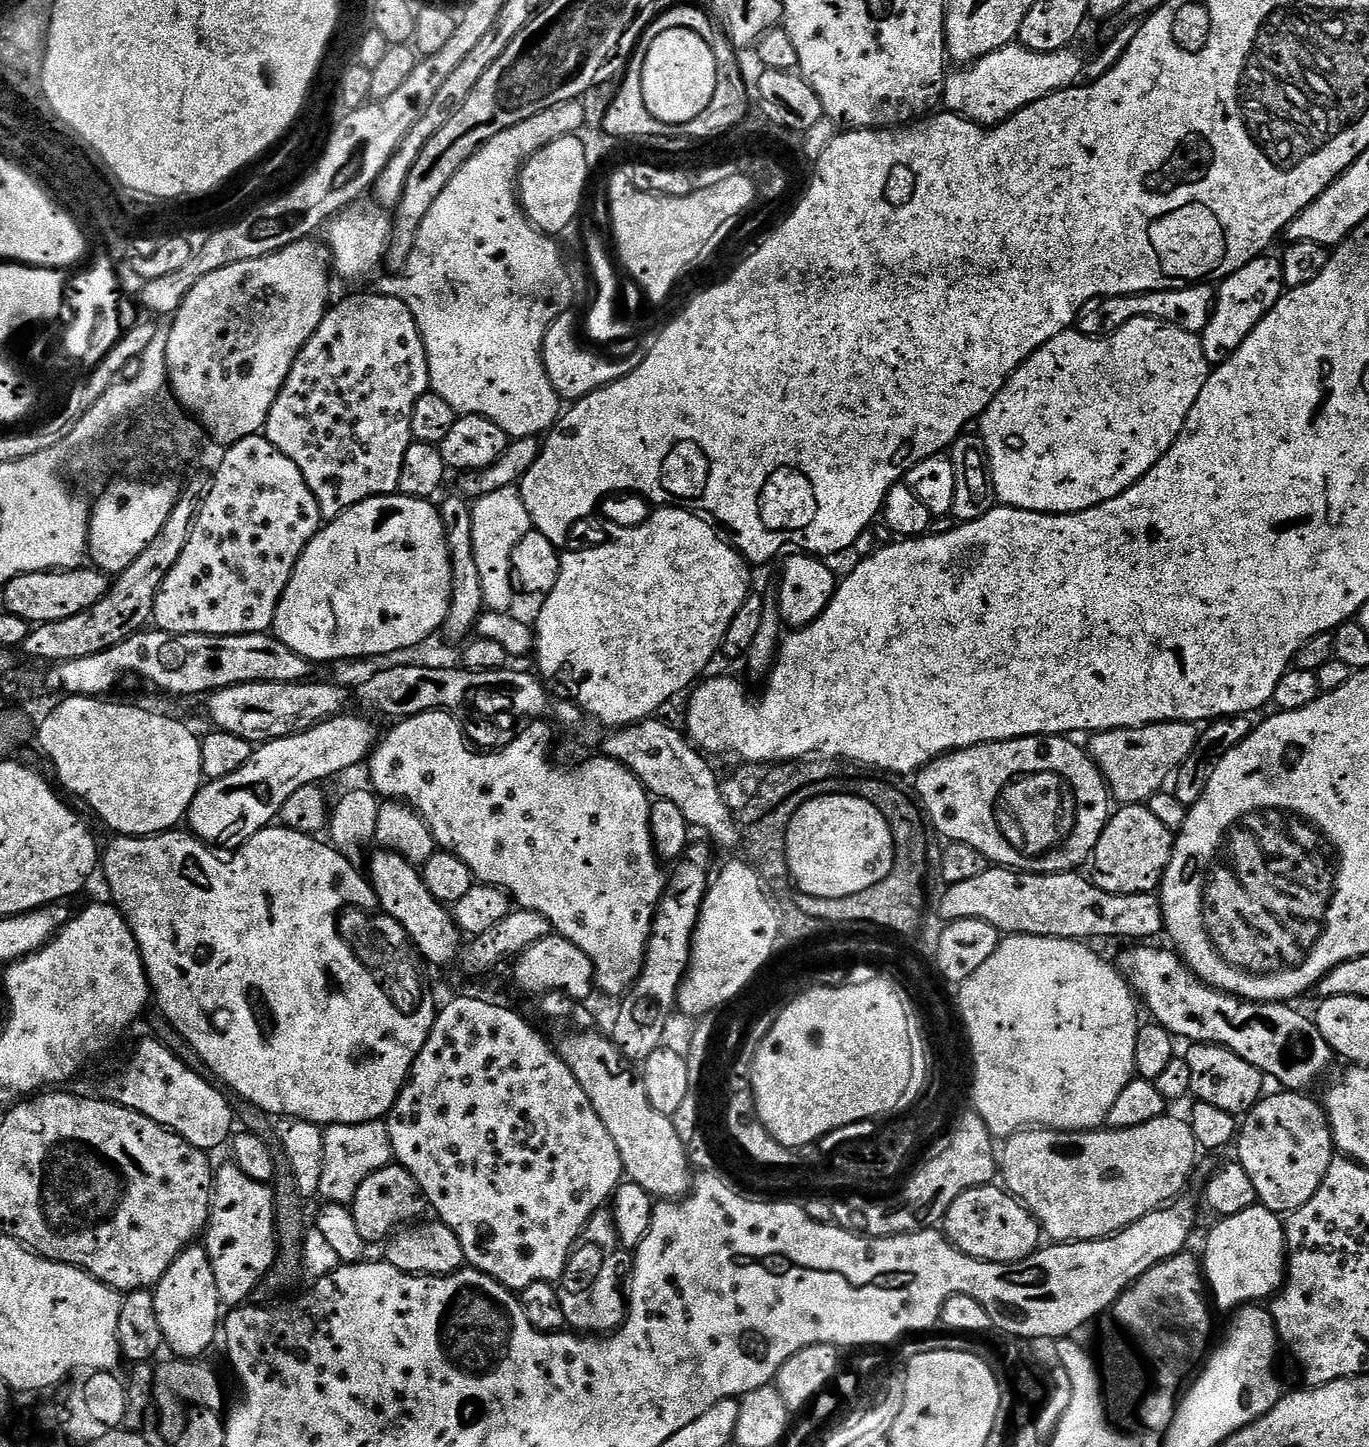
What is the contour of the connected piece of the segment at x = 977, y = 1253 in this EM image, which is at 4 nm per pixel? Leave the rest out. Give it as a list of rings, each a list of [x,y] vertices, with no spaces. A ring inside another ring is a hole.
[[[1000,1186],[971,1188],[966,1194],[954,1198],[950,1210],[944,1215],[942,1231],[955,1248],[991,1264],[1027,1260],[1042,1244],[1040,1223],[1011,1192]]]

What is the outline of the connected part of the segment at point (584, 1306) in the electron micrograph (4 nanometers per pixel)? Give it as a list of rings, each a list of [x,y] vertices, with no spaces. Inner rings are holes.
[[[607,1207],[597,1210],[576,1239],[568,1265],[558,1281],[565,1325],[576,1334],[611,1334],[624,1322],[626,1285],[634,1260],[622,1246],[614,1218]]]

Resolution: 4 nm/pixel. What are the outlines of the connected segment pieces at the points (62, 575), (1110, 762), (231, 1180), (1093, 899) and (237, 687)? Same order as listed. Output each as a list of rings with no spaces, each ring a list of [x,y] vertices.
[[[81,566],[70,572],[27,572],[3,585],[3,607],[30,626],[62,622],[62,618],[74,618],[74,614],[90,610],[94,602],[98,602],[107,594],[109,587],[109,577],[92,566]]]
[[[1170,720],[1167,724],[1147,724],[1141,728],[1115,728],[1109,732],[1097,732],[1091,737],[1090,755],[1100,767],[1113,801],[1121,805],[1142,804],[1164,784],[1173,779],[1180,763],[1194,750],[1198,728],[1195,723]]]
[[[225,1162],[216,1172],[216,1180],[211,1181],[210,1211],[204,1238],[202,1244],[208,1250],[210,1266],[214,1270],[214,1282],[218,1282],[221,1305],[243,1305],[247,1301],[244,1299],[247,1296],[251,1297],[260,1287],[261,1280],[267,1276],[268,1271],[272,1269],[272,1263],[276,1260],[278,1241],[276,1238],[276,1207],[272,1197],[272,1188],[242,1174],[238,1165]]]
[[[989,866],[978,878],[969,878],[967,882],[949,884],[943,890],[944,897],[940,900],[941,921],[951,922],[953,920],[965,920],[966,918],[978,918],[982,922],[990,922],[1001,934],[1015,934],[1018,936],[1049,936],[1059,940],[1078,940],[1081,942],[1092,942],[1095,936],[1121,936],[1124,942],[1148,942],[1151,936],[1161,935],[1164,932],[1164,915],[1160,909],[1160,901],[1152,894],[1130,894],[1129,896],[1112,896],[1106,890],[1102,890],[1092,883],[1087,875],[1080,876],[1076,872],[1017,872],[1014,868],[1002,868]]]
[[[262,682],[261,684],[235,684],[221,688],[207,697],[208,716],[215,727],[222,732],[238,734],[253,746],[281,740],[299,732],[310,730],[327,720],[333,720],[345,711],[348,692],[336,684],[283,684],[282,682]]]

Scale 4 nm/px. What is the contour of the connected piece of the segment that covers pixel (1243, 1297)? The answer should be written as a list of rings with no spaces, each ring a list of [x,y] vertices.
[[[1253,1206],[1242,1210],[1242,1214],[1223,1217],[1216,1223],[1220,1224],[1213,1226],[1212,1233],[1208,1236],[1208,1245],[1204,1248],[1204,1256],[1202,1255],[1202,1272],[1207,1277],[1206,1284],[1214,1304],[1216,1299],[1218,1307],[1235,1310],[1241,1306],[1252,1306],[1257,1302],[1264,1302],[1264,1299],[1267,1301],[1275,1297],[1284,1286],[1286,1271],[1284,1220],[1268,1208]]]

